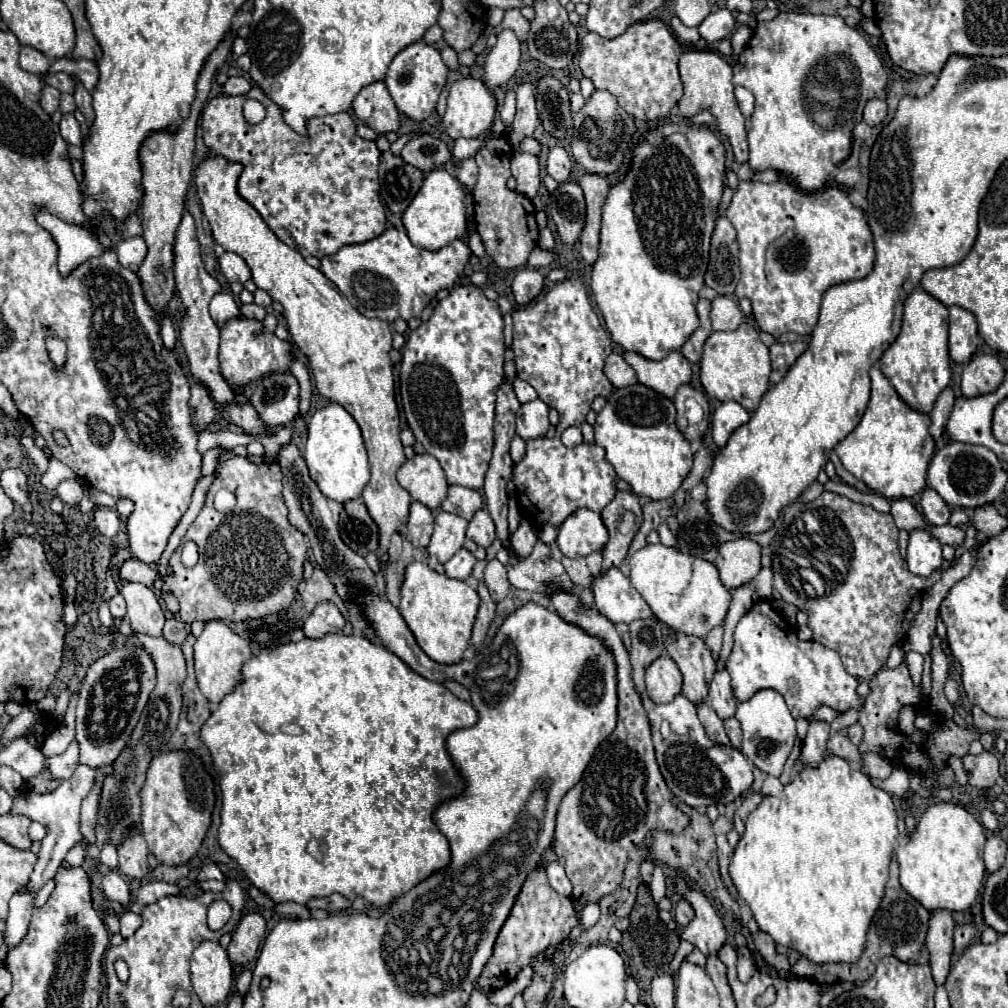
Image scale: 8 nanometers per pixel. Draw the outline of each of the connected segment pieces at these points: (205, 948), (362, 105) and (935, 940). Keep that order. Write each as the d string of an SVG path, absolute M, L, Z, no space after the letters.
M203 941L193 953L190 979L205 1007L225 1001L233 987L233 967L227 951L215 941Z
M375 81L359 91L353 101L353 113L379 135L399 129L399 111L383 81Z
M945 909L931 911L925 947L929 951L929 965L935 983L945 983L949 975L951 951L953 951L953 917L949 911Z

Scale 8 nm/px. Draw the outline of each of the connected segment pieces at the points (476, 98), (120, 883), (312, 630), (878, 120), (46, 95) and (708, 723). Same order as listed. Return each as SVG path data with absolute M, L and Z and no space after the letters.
M465 77L457 81L447 97L447 111L441 119L451 139L479 137L493 125L497 99L479 79Z
M107 871L103 875L103 881L101 881L101 887L103 887L103 893L113 899L113 901L119 901L119 903L129 903L129 885L127 881L117 873L117 871Z
M321 603L303 625L303 633L309 639L323 639L327 633L337 633L345 625L339 609L333 603Z
M871 99L867 105L865 105L865 111L863 111L863 121L871 127L877 127L883 123L883 119L887 117L887 103L883 99Z
M43 87L39 103L41 103L41 107L43 107L45 113L49 113L49 115L55 113L57 107L59 107L59 91L53 89L53 87Z
M707 701L697 705L697 715L699 715L699 721L703 723L709 739L713 739L715 743L721 743L721 745L729 743L729 737L725 735L725 729L723 729L723 721L719 719L719 715L711 709L711 705Z

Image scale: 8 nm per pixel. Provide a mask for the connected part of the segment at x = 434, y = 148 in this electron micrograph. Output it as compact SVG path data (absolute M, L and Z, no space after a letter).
M419 135L403 147L401 157L405 163L421 169L423 173L429 173L443 167L445 161L451 159L451 153L443 141L433 139L431 135Z

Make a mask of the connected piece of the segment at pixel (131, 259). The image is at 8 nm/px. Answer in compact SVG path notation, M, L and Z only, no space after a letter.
M133 237L133 239L123 239L115 247L115 253L117 253L117 259L123 267L137 271L139 265L143 263L145 255L147 255L147 247L145 247L143 237Z

